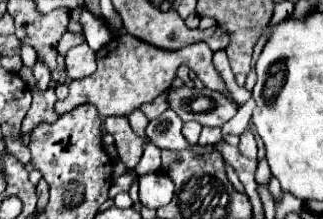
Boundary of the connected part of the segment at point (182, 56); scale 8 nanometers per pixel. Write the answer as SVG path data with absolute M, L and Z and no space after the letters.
M121 34L113 38L103 50L97 52L97 70L93 76L71 80L69 82L69 96L55 104L57 114L67 114L69 110L81 106L81 104L93 104L101 118L107 116L127 116L129 112L137 110L141 104L155 100L159 94L167 92L171 88L171 80L175 78L175 72L181 64L187 64L197 78L205 84L209 90L217 90L223 96L231 100L231 94L219 76L219 72L213 66L213 52L205 44L197 46L185 46L185 50L177 52L165 52L157 50L155 46L149 46L131 34Z

